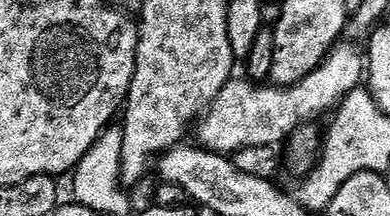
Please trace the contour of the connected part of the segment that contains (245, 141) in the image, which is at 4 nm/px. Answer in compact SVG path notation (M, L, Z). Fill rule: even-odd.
M338 45L331 50L330 54L323 59L321 65L315 69L313 73L311 73L308 77L304 77L301 79L295 87L275 87L273 85L259 85L253 81L245 81L246 83L237 83L237 81L231 81L226 84L225 89L216 96L216 98L212 101L212 105L206 110L206 114L202 116L201 119L197 120L196 123L196 131L198 127L198 139L197 142L201 144L201 146L205 147L208 151L217 151L219 153L233 153L239 151L240 149L244 149L245 147L255 147L256 145L264 145L265 147L272 147L275 145L285 144L286 140L289 139L290 135L296 128L309 124L311 121L314 121L314 118L317 115L322 115L325 111L331 112L334 108L337 108L339 104L341 104L342 100L347 99L348 96L352 93L352 89L356 89L357 87L363 86L364 83L364 55L363 52L357 51L357 46L354 45L346 45L350 47L342 47L343 45Z

